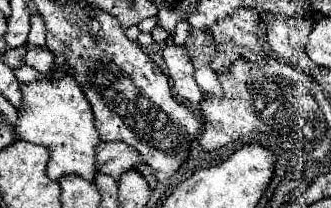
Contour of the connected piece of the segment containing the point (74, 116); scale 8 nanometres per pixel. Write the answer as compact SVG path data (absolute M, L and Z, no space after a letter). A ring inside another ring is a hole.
M70 74L50 80L42 78L38 82L22 84L22 96L24 96L24 106L18 110L18 140L28 140L34 144L42 144L50 150L50 160L48 160L48 176L52 180L60 180L68 174L82 176L88 182L94 182L98 174L98 164L96 164L96 148L100 144L98 130L94 126L94 116L90 110L90 104L74 78Z

